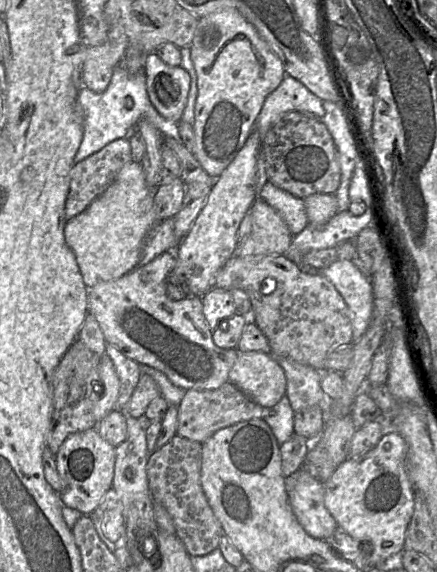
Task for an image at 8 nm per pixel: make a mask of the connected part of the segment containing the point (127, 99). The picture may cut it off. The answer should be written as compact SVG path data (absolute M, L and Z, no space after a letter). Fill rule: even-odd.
M118 64L105 91L97 93L82 86L79 90L77 103L83 108L85 118L83 139L74 157L75 163L98 152L110 142L124 138L130 129L136 128L141 119L150 121L164 137L182 141L178 124L165 119L152 105L147 93L145 71L132 74Z

